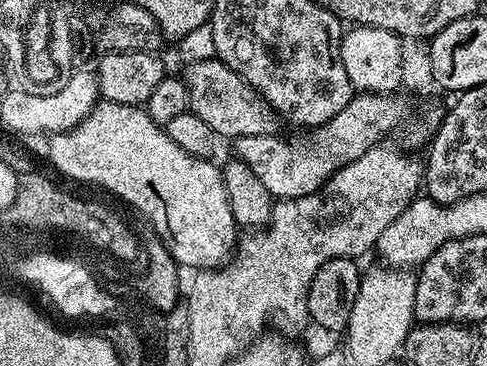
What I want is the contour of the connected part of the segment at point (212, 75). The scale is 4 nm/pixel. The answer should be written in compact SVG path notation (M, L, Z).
M198 59L190 63L184 72L188 97L190 98L190 110L201 117L207 125L215 127L219 136L227 135L230 141L238 139L242 135L273 135L279 130L280 116L272 110L264 101L262 95L258 95L252 89L240 73L236 73L228 65L224 65L221 59Z

